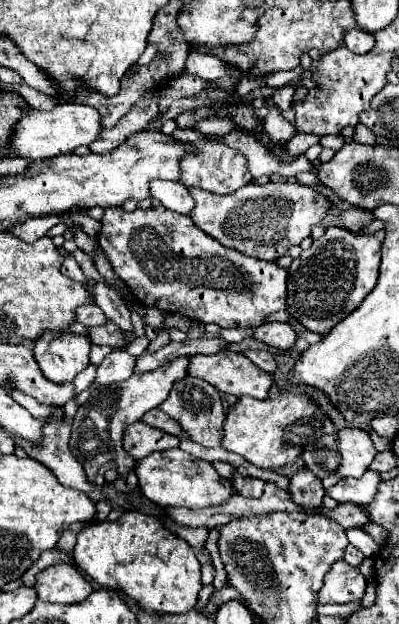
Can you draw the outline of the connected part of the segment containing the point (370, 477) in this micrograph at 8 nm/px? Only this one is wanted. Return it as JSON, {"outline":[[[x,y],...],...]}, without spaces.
{"outline":[[[365,471],[359,479],[341,479],[337,485],[327,489],[327,495],[333,497],[337,503],[357,503],[367,505],[367,501],[373,501],[373,493],[377,493],[377,485],[381,483],[379,473]]]}

